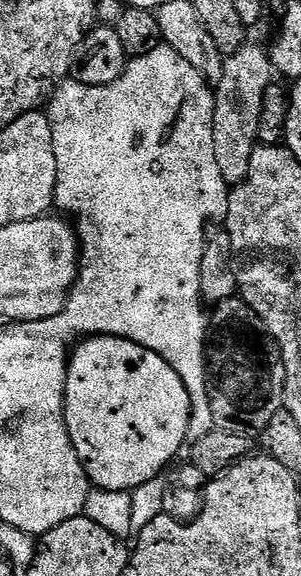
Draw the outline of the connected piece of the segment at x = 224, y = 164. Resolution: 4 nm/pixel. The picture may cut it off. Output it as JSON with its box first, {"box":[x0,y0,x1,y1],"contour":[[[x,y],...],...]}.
{"box":[214,43,272,187],"contour":[[[247,43],[242,49],[226,57],[224,75],[214,89],[214,142],[216,164],[226,184],[233,187],[248,175],[248,163],[252,163],[252,151],[260,142],[260,107],[264,103],[264,91],[272,83],[272,66],[269,52],[258,45]]]}

